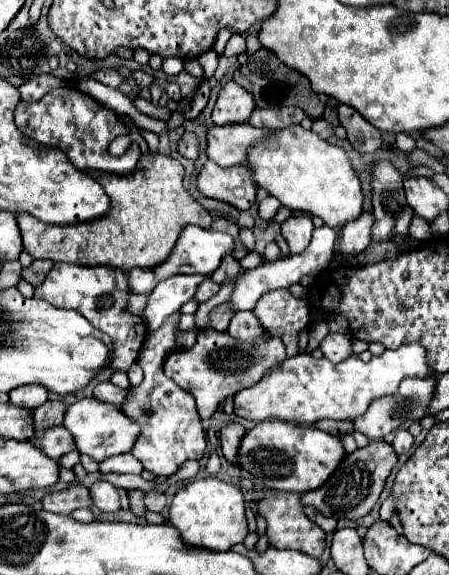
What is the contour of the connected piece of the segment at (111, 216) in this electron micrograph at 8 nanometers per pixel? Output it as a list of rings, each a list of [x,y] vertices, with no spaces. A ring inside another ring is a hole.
[[[143,153],[137,173],[129,173],[129,177],[113,177],[113,173],[97,173],[93,169],[87,173],[105,187],[111,201],[109,213],[97,221],[85,221],[85,225],[63,227],[41,225],[33,215],[19,213],[17,223],[23,247],[33,259],[67,261],[77,265],[109,265],[117,269],[155,267],[171,253],[185,225],[211,227],[211,215],[185,191],[183,167],[177,159],[161,153]]]

